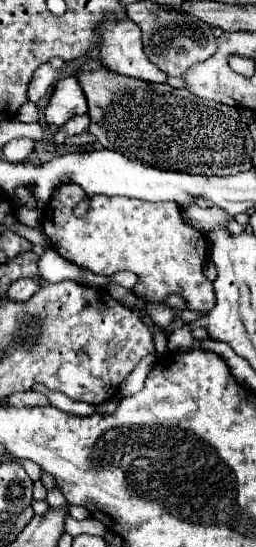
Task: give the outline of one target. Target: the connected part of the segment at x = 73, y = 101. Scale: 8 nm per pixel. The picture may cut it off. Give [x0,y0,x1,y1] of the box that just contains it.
[45,76,87,126]

